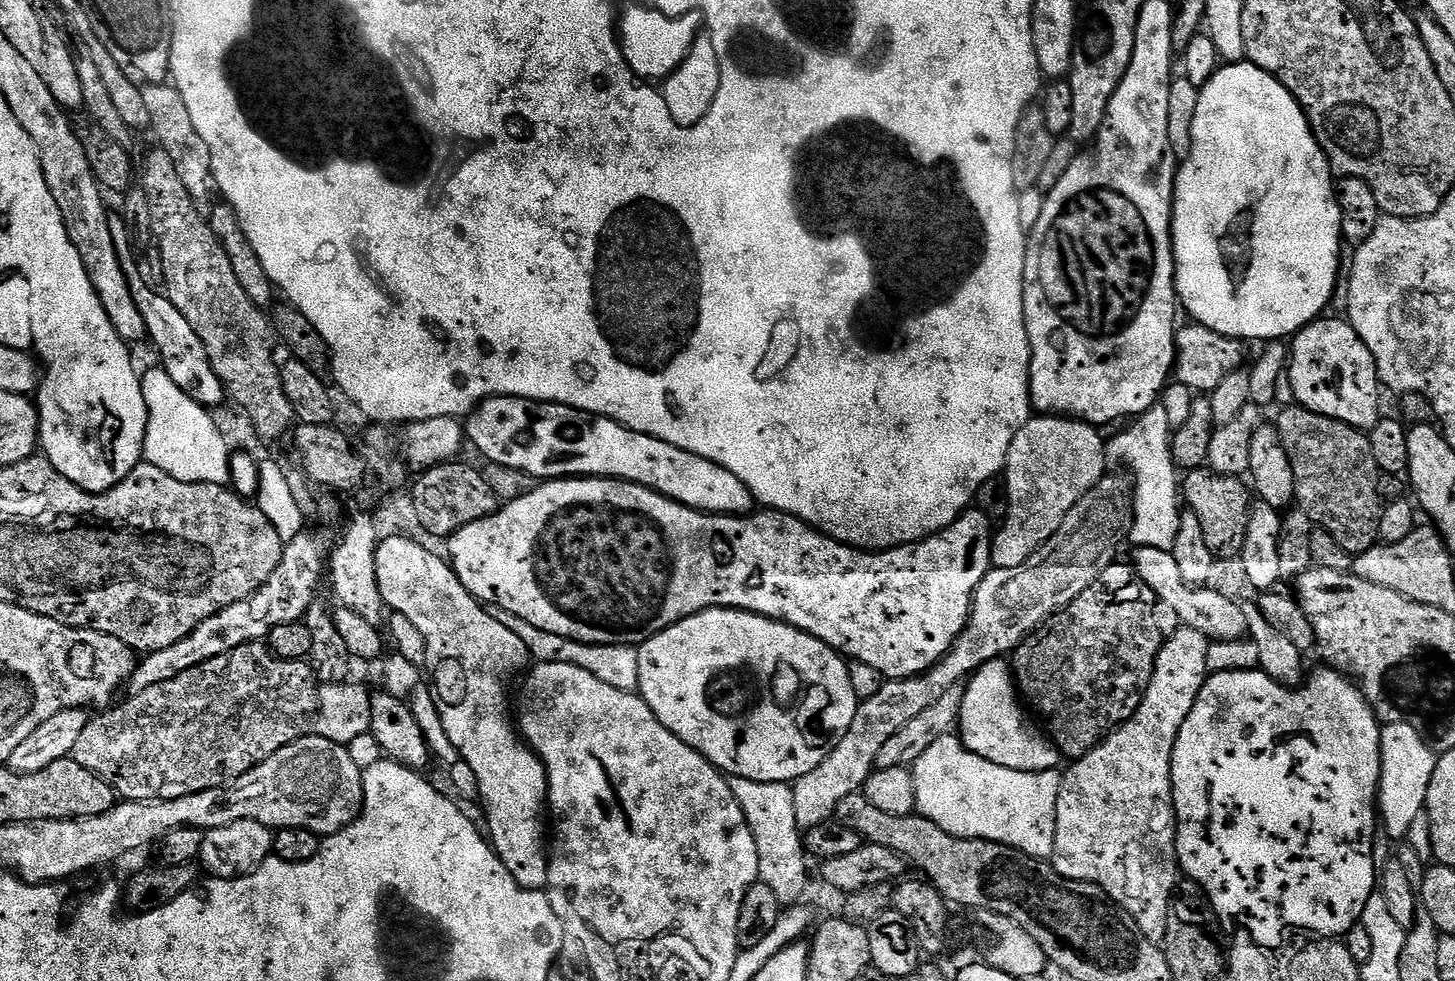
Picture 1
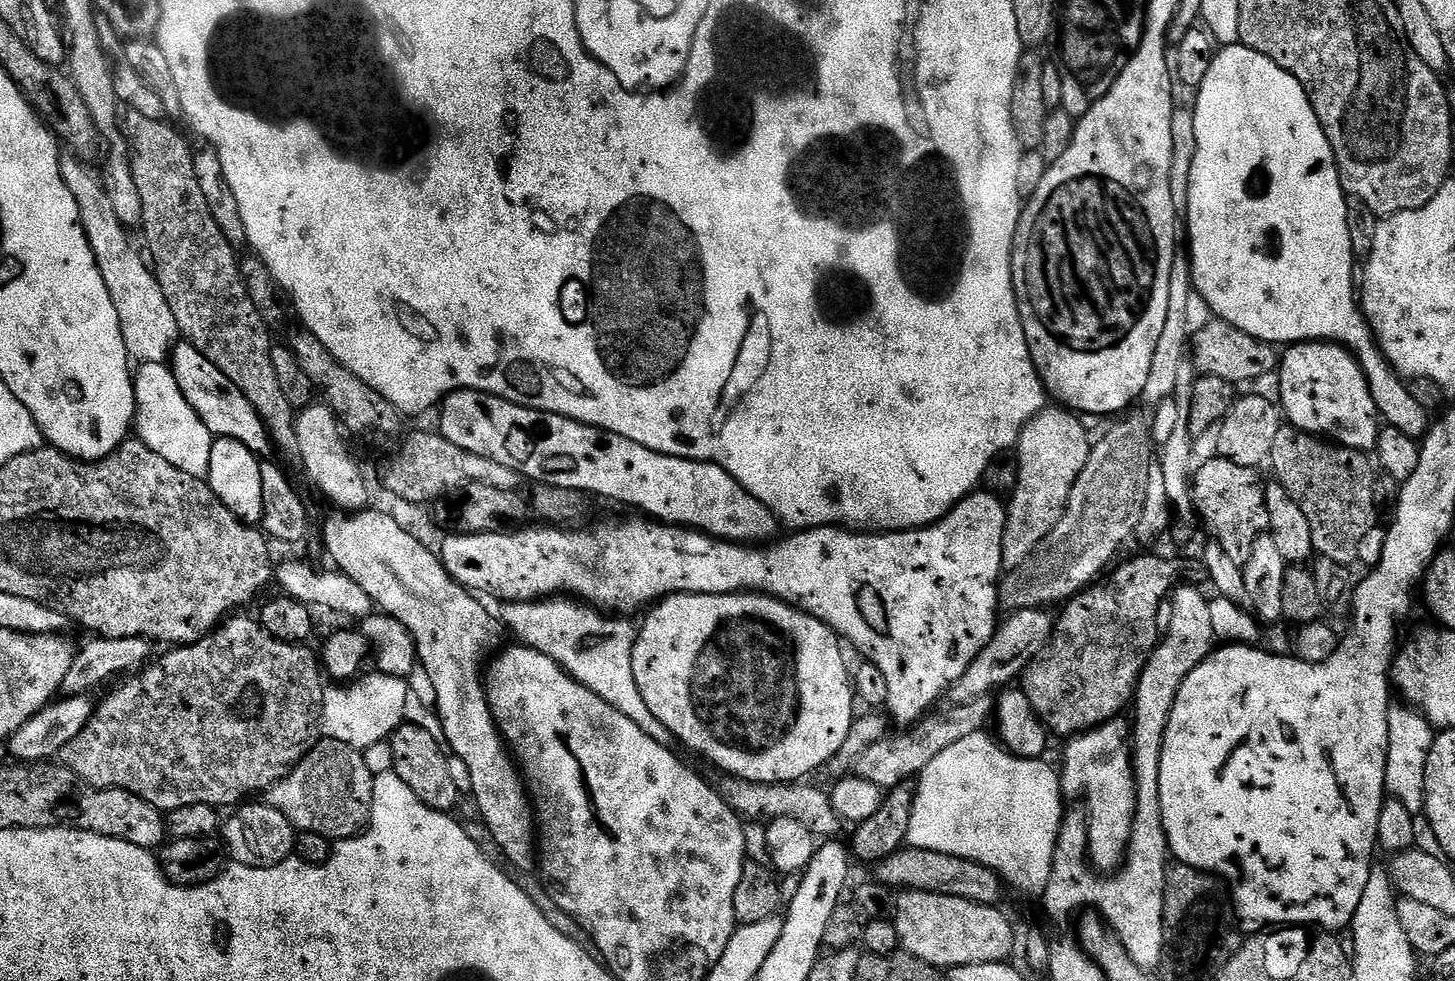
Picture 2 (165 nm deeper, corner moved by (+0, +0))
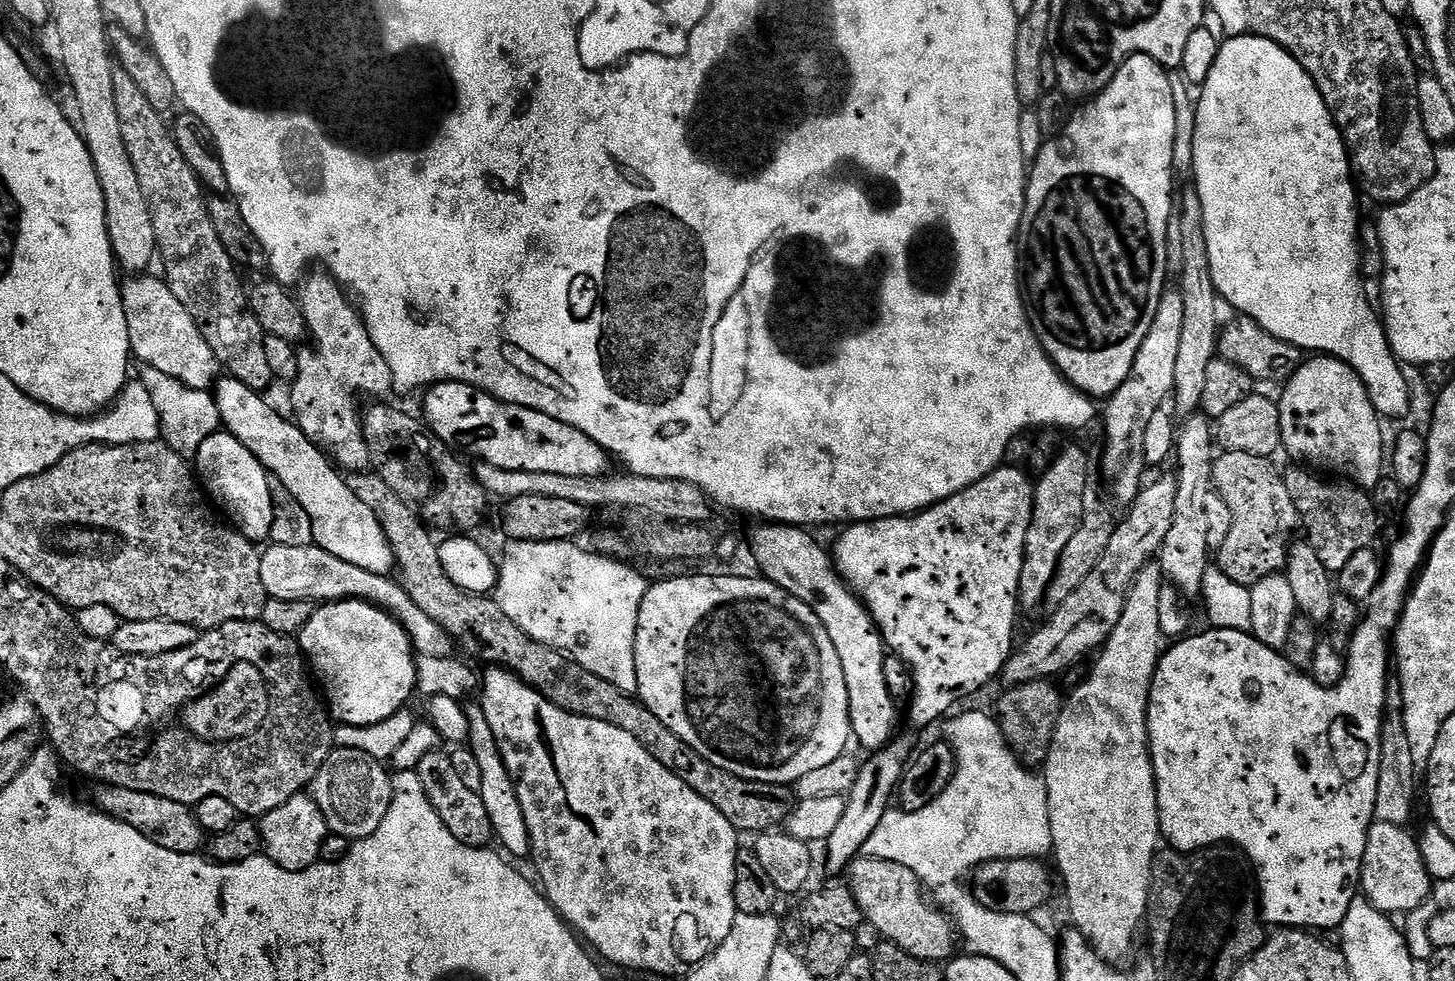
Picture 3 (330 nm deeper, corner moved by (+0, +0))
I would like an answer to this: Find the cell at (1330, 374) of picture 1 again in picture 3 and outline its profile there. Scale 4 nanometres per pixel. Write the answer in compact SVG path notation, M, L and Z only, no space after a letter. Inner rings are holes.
M1323 354L1305 359L1299 370L1284 384L1284 393L1279 406L1282 448L1285 453L1288 451L1292 456L1301 456L1305 460L1301 460L1305 465L1341 472L1344 475L1341 477L1347 478L1365 490L1371 490L1385 475L1386 444L1384 448L1384 432L1380 429L1382 420L1376 407L1370 402L1366 386L1349 364L1343 364L1335 356Z

